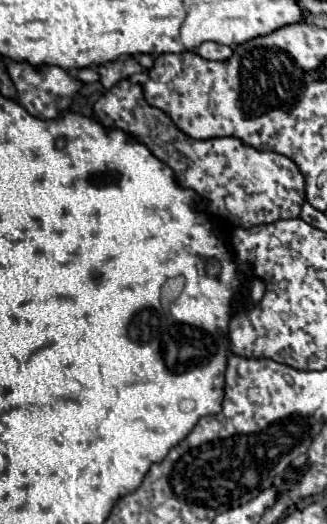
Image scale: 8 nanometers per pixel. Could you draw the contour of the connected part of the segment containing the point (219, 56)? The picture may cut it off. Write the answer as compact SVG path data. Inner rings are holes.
M205 41L197 53L203 57L203 59L211 59L211 61L225 61L233 55L233 49L231 47L225 47L225 45L219 45L219 43L213 43L213 41Z

